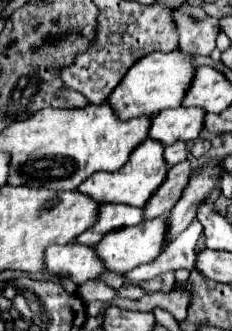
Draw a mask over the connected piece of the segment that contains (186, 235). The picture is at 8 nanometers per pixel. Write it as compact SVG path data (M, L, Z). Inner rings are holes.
M193 220L191 226L187 230L183 230L171 244L169 248L165 248L165 252L157 258L157 262L151 262L147 266L139 266L137 270L131 270L127 274L127 278L131 282L141 282L147 278L155 278L161 272L169 272L169 270L195 270L195 244L199 240L199 236L203 234L203 226L199 220Z

